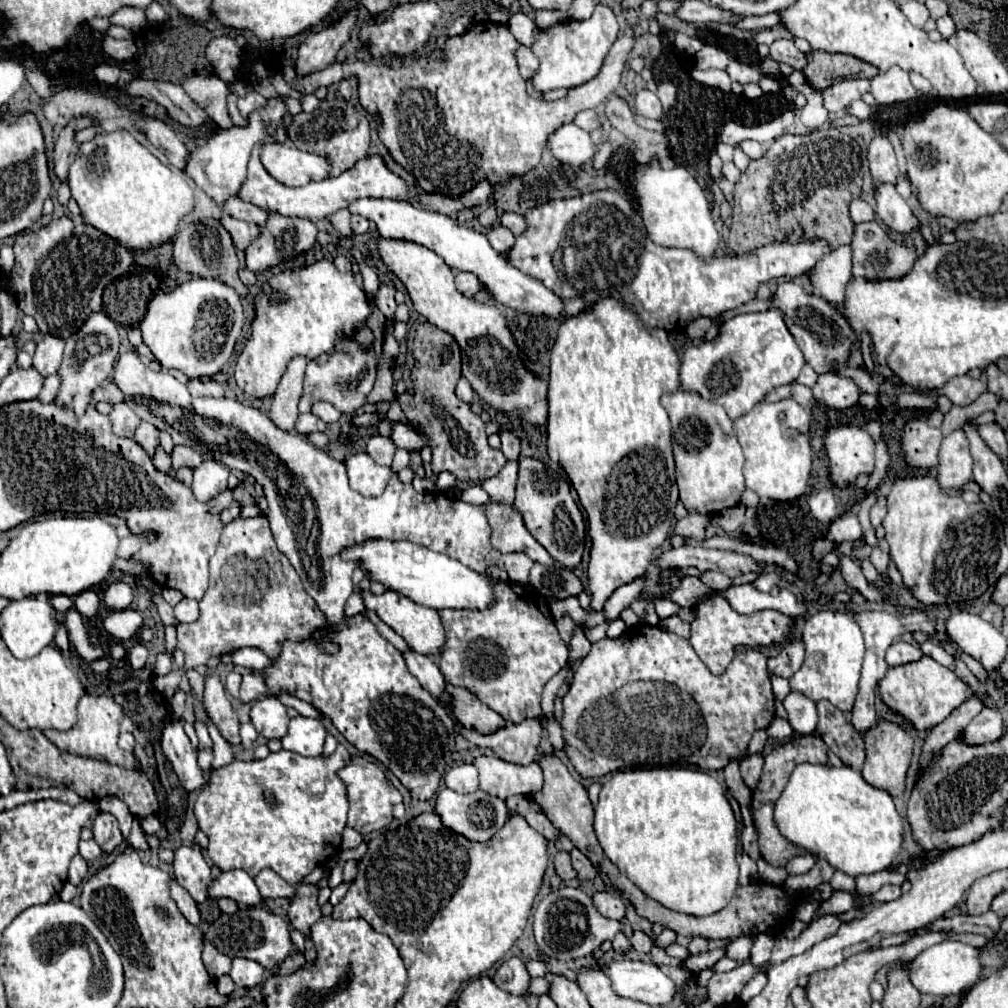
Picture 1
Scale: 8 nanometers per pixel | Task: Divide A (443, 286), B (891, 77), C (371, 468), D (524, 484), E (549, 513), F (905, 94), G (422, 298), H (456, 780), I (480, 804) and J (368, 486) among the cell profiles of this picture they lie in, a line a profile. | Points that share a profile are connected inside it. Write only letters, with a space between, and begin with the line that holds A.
A G
B F
C J
D E
H
I

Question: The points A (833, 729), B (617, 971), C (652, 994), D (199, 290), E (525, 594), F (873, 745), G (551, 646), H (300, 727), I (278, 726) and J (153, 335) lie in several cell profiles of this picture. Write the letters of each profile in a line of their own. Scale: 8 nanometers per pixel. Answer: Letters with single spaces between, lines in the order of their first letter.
A
B C
D J
E G
F
H
I

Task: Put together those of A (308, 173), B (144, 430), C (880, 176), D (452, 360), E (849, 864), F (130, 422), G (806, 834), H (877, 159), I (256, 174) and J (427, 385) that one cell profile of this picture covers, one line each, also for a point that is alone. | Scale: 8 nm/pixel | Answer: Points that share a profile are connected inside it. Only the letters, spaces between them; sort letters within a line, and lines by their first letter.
A
B
C H
D J
E G
F
I

